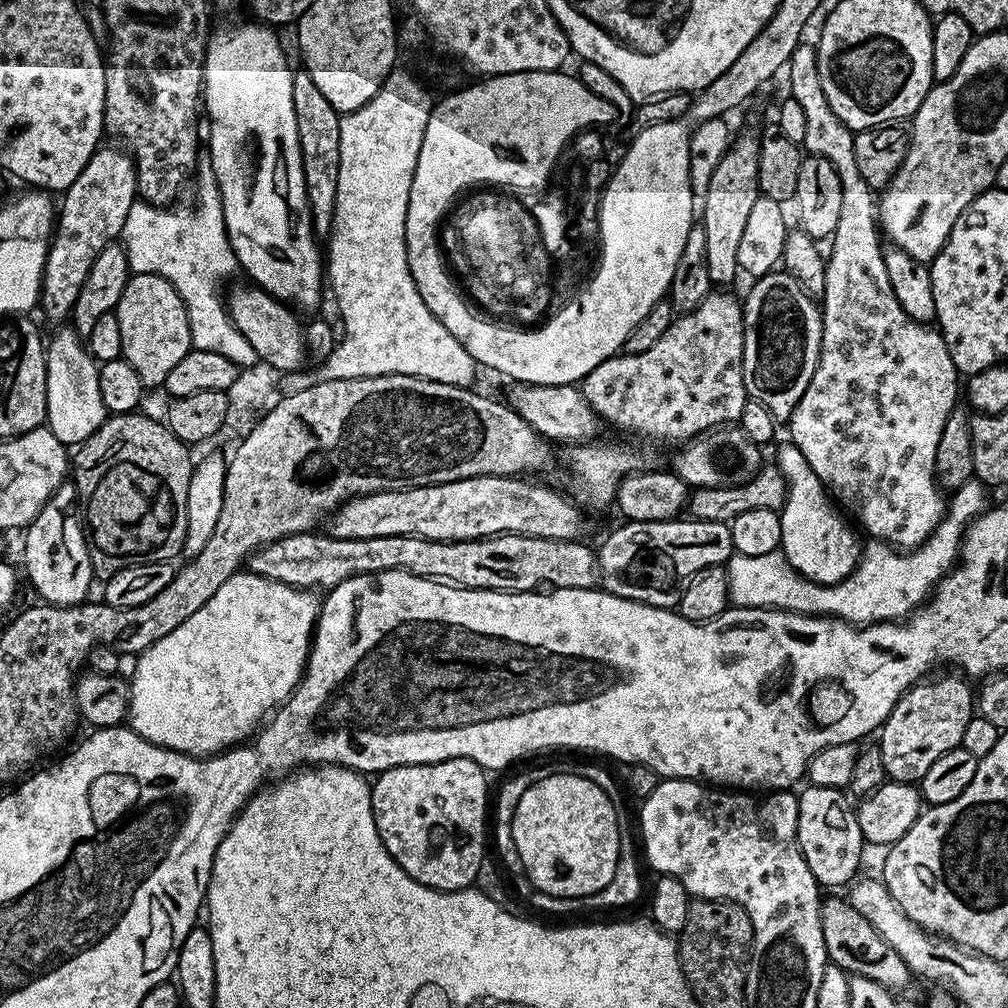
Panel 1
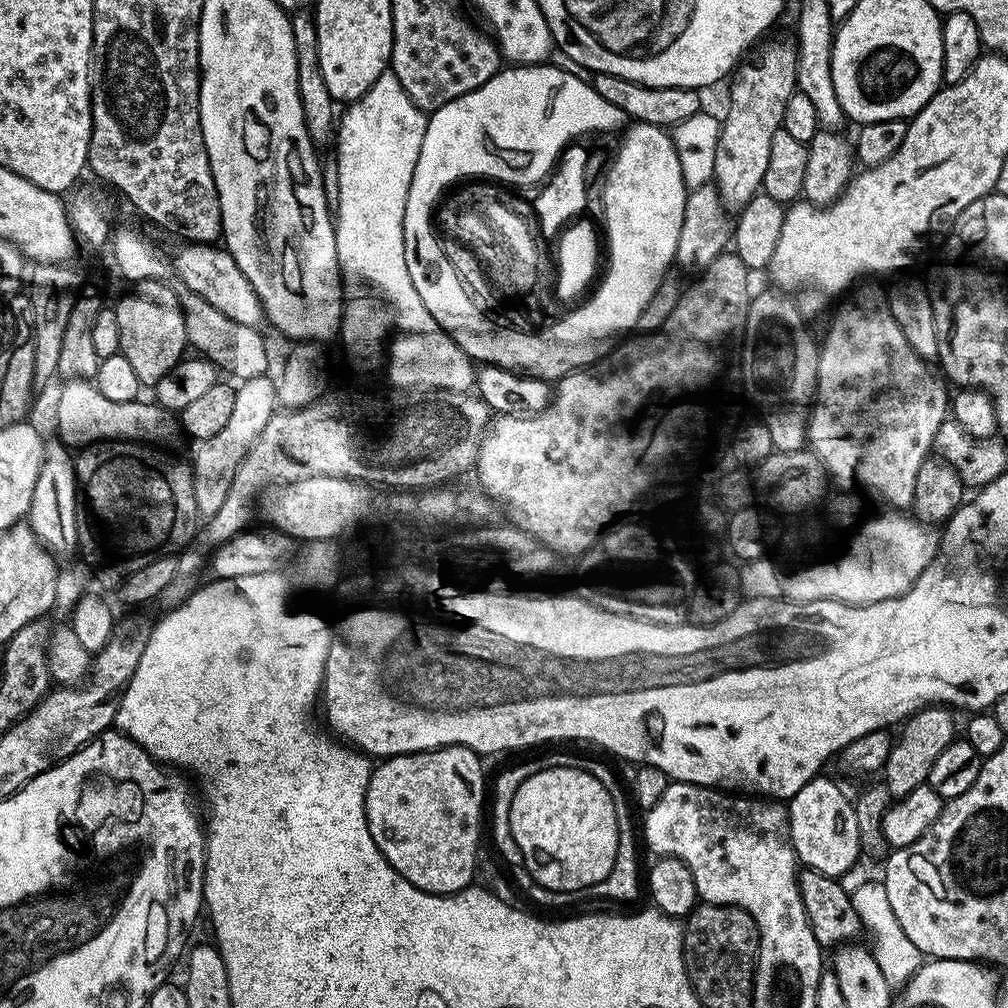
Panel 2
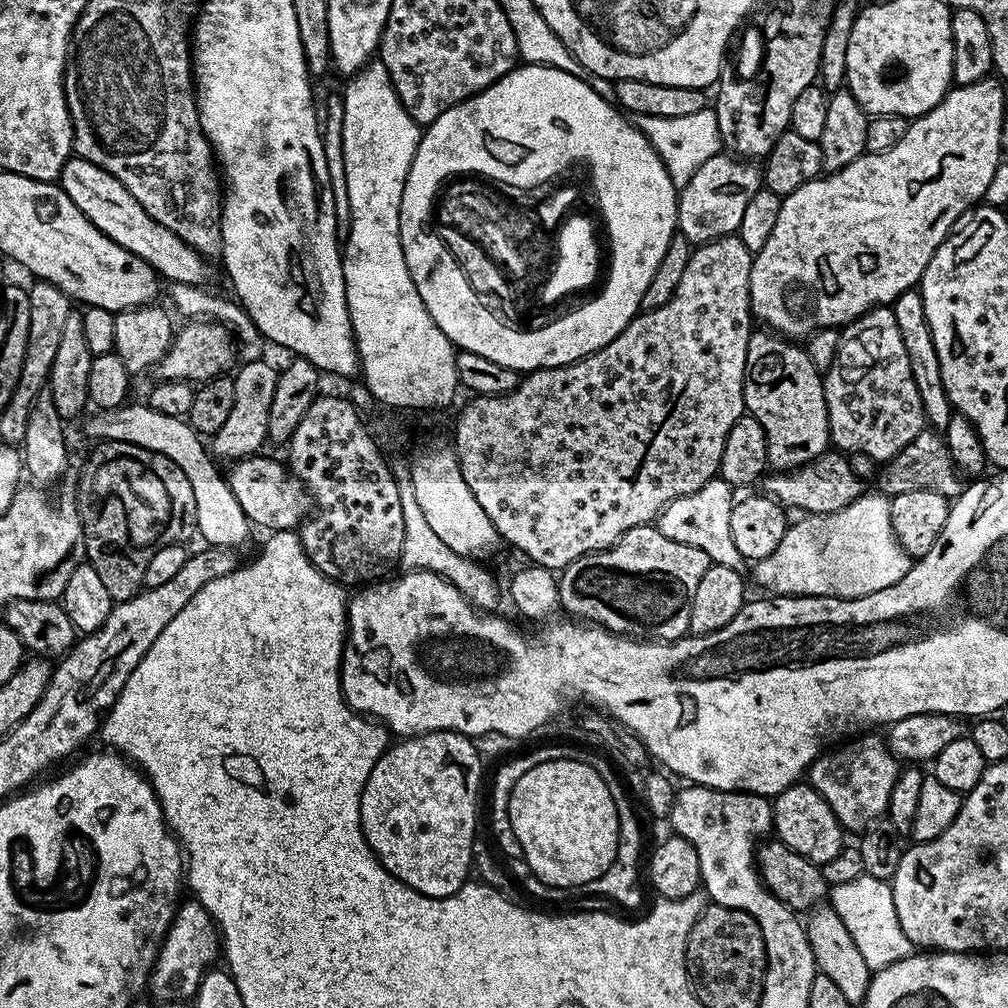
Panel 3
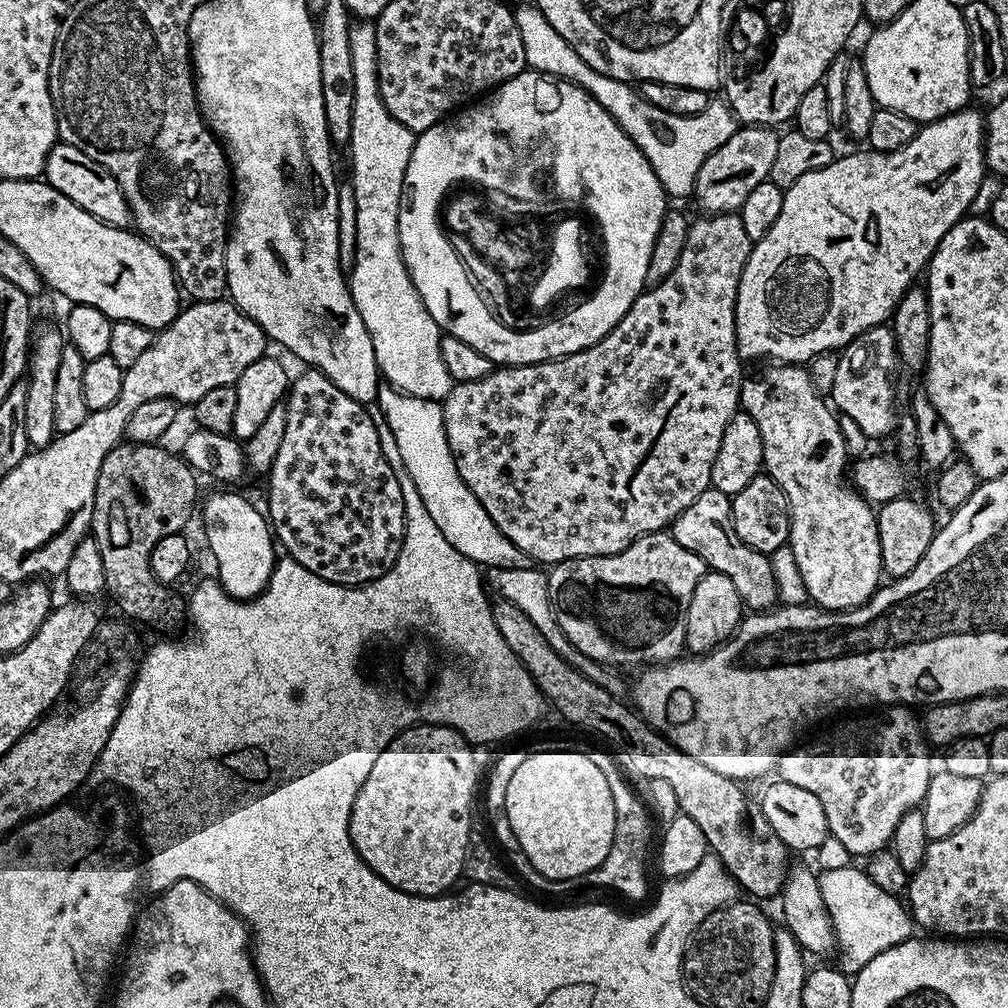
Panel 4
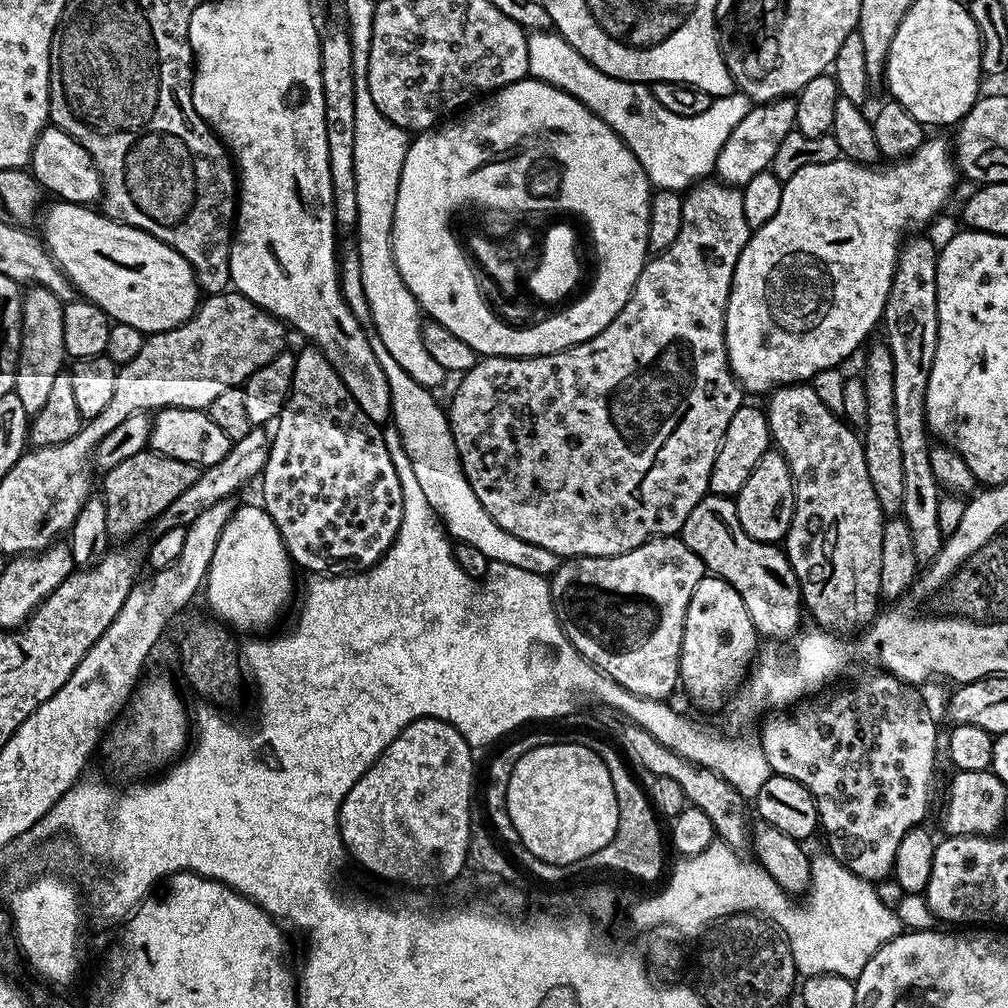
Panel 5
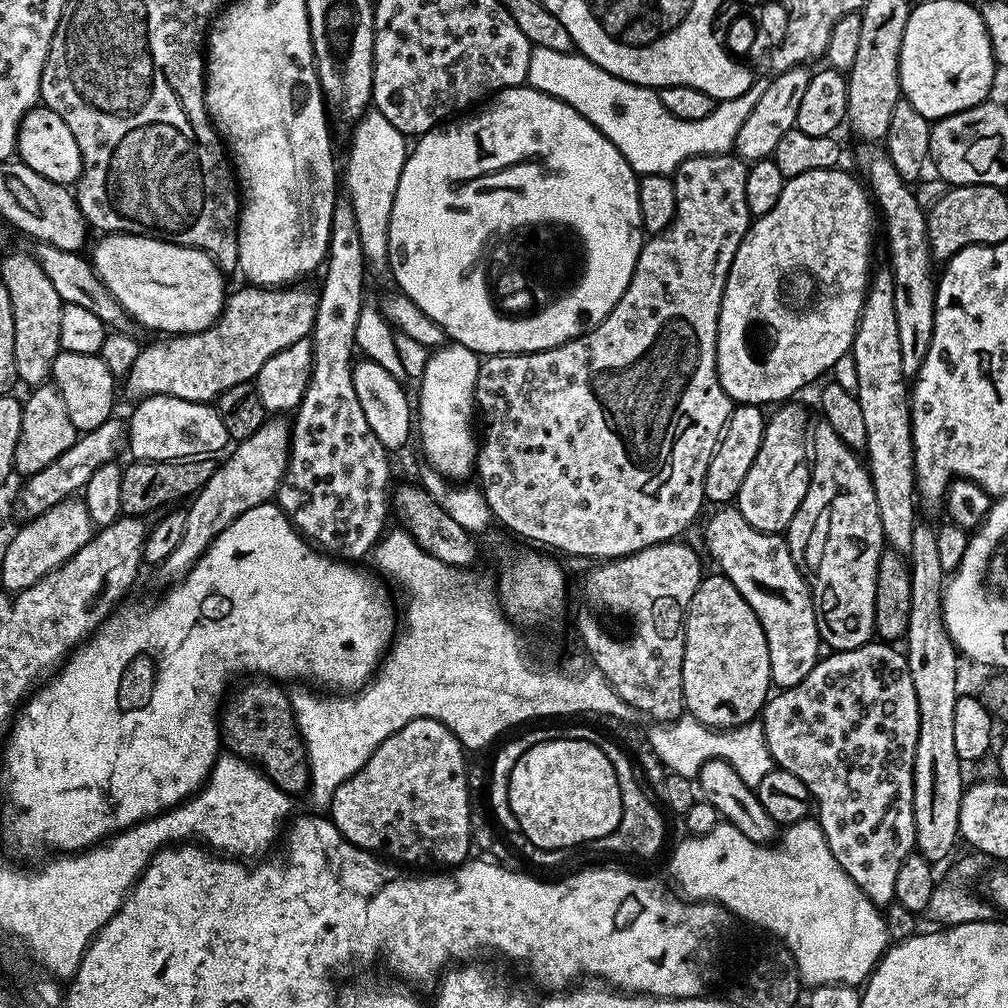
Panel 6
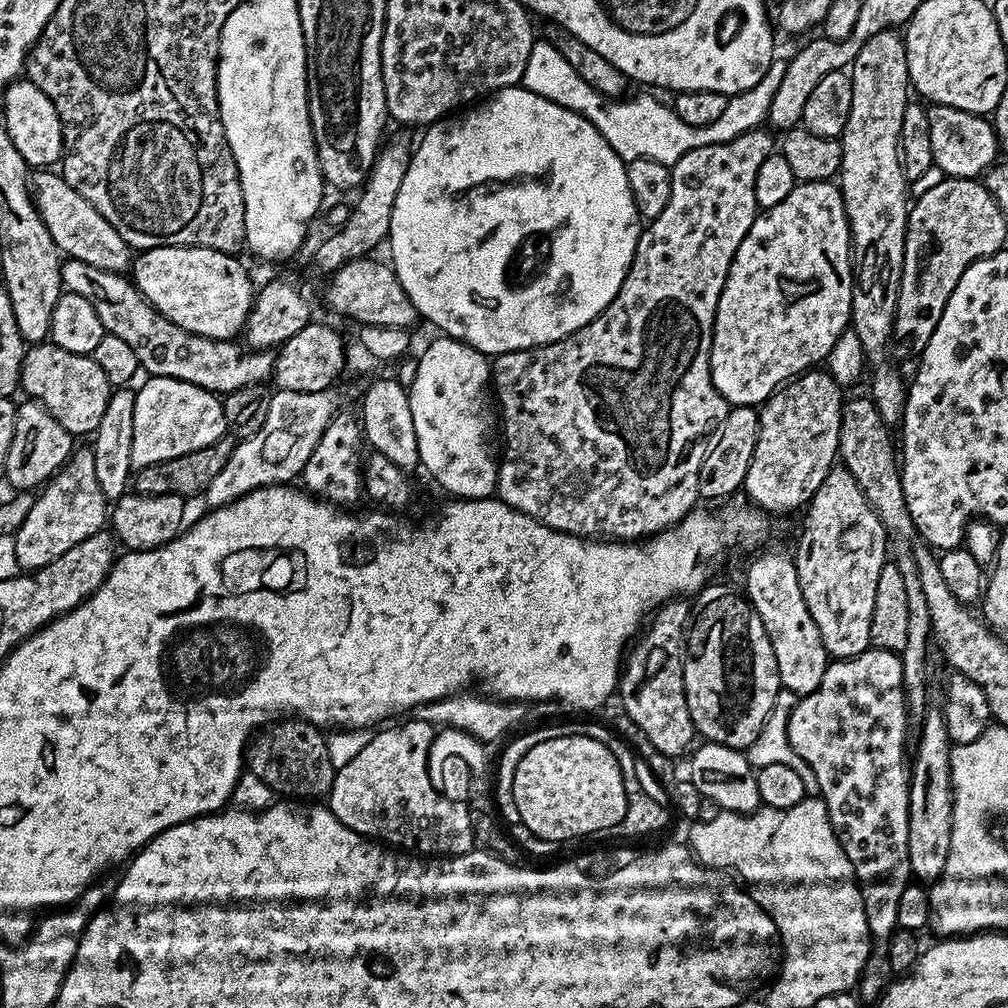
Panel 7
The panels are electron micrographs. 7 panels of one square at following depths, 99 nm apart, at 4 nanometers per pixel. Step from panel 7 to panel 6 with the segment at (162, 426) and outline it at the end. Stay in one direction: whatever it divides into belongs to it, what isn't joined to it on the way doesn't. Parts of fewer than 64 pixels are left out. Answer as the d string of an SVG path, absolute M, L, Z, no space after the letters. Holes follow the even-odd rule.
M146 396L135 407L132 417L127 417L126 420L126 448L133 452L136 460L173 460L203 456L220 451L223 453L229 447L226 426L222 426L219 411L211 403L199 404L173 396Z

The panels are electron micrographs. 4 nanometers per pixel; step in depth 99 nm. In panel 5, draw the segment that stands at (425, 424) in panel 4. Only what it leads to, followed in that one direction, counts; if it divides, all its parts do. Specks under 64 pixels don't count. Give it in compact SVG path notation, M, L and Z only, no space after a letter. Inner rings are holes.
M372 334L368 341L390 386L391 423L402 438L402 446L406 446L406 454L410 454L410 462L414 462L414 474L426 493L426 502L430 502L430 506L436 511L439 523L446 529L447 535L453 541L474 546L474 550L482 550L489 562L506 562L506 566L519 566L522 570L530 570L530 574L551 578L560 569L562 557L550 550L542 550L542 546L522 542L522 538L514 538L514 534L502 530L498 522L494 522L494 518L486 514L486 506L478 502L478 494L474 494L460 465L452 427L448 425L448 413L432 397L435 396L433 389L414 382L414 378L410 378L410 374L406 374L406 370L402 370L402 366L394 362L390 350L382 346L382 338Z

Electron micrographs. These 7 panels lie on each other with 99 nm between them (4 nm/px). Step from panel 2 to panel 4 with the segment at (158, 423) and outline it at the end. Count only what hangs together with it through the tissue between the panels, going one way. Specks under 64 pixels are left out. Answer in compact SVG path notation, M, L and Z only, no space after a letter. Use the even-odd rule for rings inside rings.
M216 492L204 504L204 524L208 527L208 540L216 559L218 583L236 600L258 596L268 584L274 563L274 533L265 513L236 492Z

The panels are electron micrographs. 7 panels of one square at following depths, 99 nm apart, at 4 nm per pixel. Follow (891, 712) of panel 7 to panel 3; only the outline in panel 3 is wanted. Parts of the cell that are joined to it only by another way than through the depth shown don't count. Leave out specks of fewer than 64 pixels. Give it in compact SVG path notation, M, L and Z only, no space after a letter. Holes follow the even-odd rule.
M863 736L849 739L817 756L806 773L807 783L826 801L830 810L834 810L841 828L855 834L873 827L879 821L876 819L887 813L894 782L902 771L901 761L892 755L881 737L879 740L876 736Z

